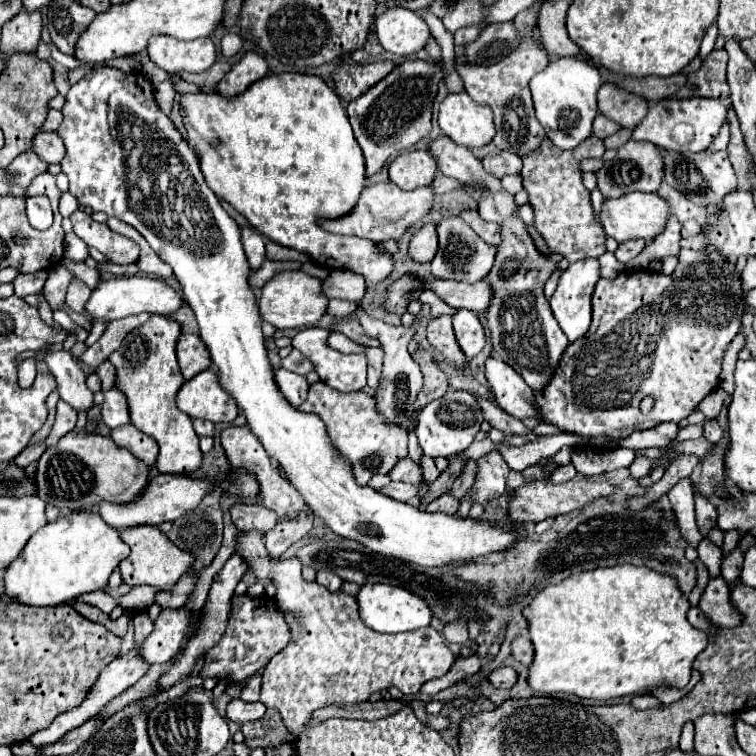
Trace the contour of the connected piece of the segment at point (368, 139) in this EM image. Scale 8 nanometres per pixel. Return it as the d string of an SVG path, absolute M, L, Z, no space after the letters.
M409 59L397 65L383 81L375 83L375 87L367 89L363 97L357 97L347 105L355 139L365 155L367 177L375 175L389 157L409 151L431 131L431 107L437 95L437 81L443 81L441 63Z

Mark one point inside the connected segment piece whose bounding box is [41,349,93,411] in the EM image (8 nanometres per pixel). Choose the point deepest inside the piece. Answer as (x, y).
(71, 387)

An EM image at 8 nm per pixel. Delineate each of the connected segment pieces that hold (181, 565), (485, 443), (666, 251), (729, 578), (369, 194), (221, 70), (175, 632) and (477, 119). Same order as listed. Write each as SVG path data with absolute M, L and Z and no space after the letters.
M139 525L139 527L131 527L131 529L123 529L119 531L121 539L131 547L131 553L127 559L123 559L119 563L119 571L121 577L127 585L135 587L135 585L153 585L159 591L171 589L179 577L191 569L193 563L193 555L187 551L181 551L177 545L173 545L165 533L161 533L161 529L157 525Z
M491 439L473 441L473 445L471 445L471 447L467 447L463 453L457 453L455 457L465 457L465 459L481 459L481 457L483 457L483 455L487 455L493 447L495 447L495 443L491 443Z
M671 217L665 231L659 233L651 243L645 245L645 249L635 257L635 261L629 261L625 267L627 271L639 271L645 269L653 259L665 259L669 255L679 257L679 241L681 241L681 223L677 217Z
M733 549L725 559L723 559L723 565L721 565L721 575L723 579L727 581L727 585L735 585L735 581L739 579L741 575L741 565L743 565L743 553L737 549Z
M391 181L389 183L377 183L377 185L369 185L361 193L357 207L349 215L345 215L337 221L323 221L321 227L331 231L331 233L357 235L357 237L365 237L365 239L383 243L389 239L399 239L411 225L421 221L429 213L433 199L435 199L435 193L433 193L431 185L419 187L415 191L403 191Z
M217 61L211 69L207 69L203 73L197 73L197 75L193 75L193 73L181 73L181 77L185 81L191 81L191 83L199 85L205 91L211 91L227 75L229 69L231 69L231 63L229 61Z
M154 603L146 610L149 618L155 621L153 633L147 637L145 645L141 647L143 657L155 665L155 663L167 663L173 659L173 655L181 649L183 639L187 637L187 617L191 617L191 609L179 607L179 609L163 609Z
M465 91L451 93L439 105L439 127L457 145L467 149L491 143L495 135L493 111L477 105Z

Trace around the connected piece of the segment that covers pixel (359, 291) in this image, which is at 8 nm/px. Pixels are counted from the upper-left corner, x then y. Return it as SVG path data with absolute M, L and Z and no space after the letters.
M331 271L327 279L321 281L323 293L335 299L347 299L359 303L365 297L365 279L351 271Z

